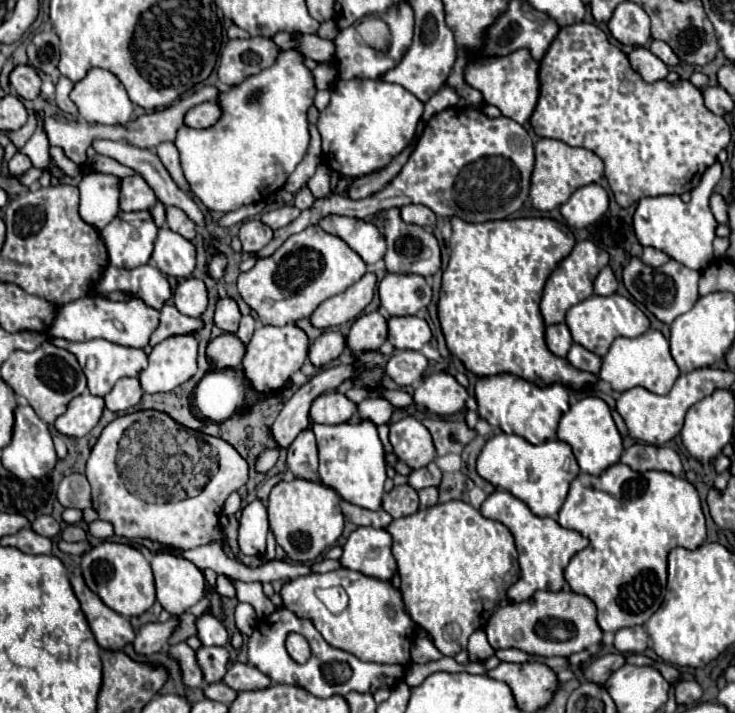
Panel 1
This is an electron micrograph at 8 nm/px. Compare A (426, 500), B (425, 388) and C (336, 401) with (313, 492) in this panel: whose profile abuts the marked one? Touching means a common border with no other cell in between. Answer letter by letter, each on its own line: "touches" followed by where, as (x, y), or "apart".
A: apart
B: apart
C: apart

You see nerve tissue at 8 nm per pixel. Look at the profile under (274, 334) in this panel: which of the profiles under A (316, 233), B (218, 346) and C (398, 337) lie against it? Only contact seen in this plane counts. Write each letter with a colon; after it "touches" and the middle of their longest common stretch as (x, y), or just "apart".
A: touches (275, 325)
B: touches (242, 356)
C: apart

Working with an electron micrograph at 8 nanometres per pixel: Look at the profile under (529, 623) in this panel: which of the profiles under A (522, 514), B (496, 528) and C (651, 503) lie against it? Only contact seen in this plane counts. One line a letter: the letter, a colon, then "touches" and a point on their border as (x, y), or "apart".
A: touches (535, 592)
B: touches (490, 618)
C: touches (593, 604)

